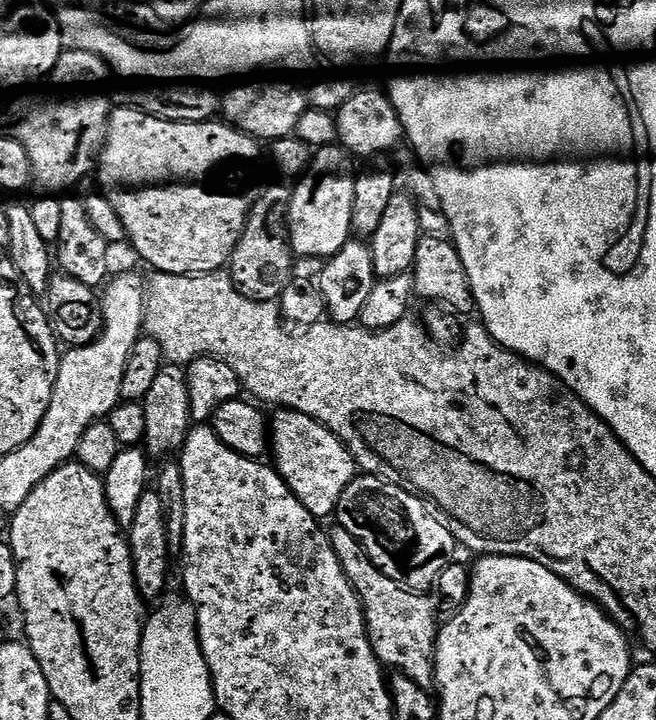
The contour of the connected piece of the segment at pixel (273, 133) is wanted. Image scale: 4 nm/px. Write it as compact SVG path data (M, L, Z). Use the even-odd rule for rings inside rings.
M256 80L253 84L240 84L228 93L223 93L219 115L223 123L244 132L261 142L271 142L293 135L298 118L310 107L308 93L296 84L284 80Z

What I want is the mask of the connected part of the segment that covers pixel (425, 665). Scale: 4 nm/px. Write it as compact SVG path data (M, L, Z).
M336 526L330 532L334 554L342 562L346 578L360 596L360 605L364 607L364 623L368 626L368 641L374 654L385 669L406 674L418 686L431 689L436 683L436 634L438 623L438 604L431 595L413 592L403 588L394 578L386 578L378 566L366 554L366 550L350 534L350 530Z

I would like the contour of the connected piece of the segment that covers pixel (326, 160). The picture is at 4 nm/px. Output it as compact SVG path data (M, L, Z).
M317 148L313 151L310 166L292 188L292 201L288 203L288 233L292 250L300 258L327 258L338 254L346 246L352 231L354 210L353 157L343 148Z

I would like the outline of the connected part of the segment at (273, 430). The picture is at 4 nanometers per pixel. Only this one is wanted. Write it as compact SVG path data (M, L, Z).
M287 410L277 411L276 421L273 419L270 424L270 456L274 461L274 467L280 473L293 494L314 514L317 518L331 517L336 511L338 502L342 498L342 490L350 486L350 482L358 475L356 461L353 460L348 447L337 438L326 426L319 424L313 416L307 416L301 412L290 412Z

